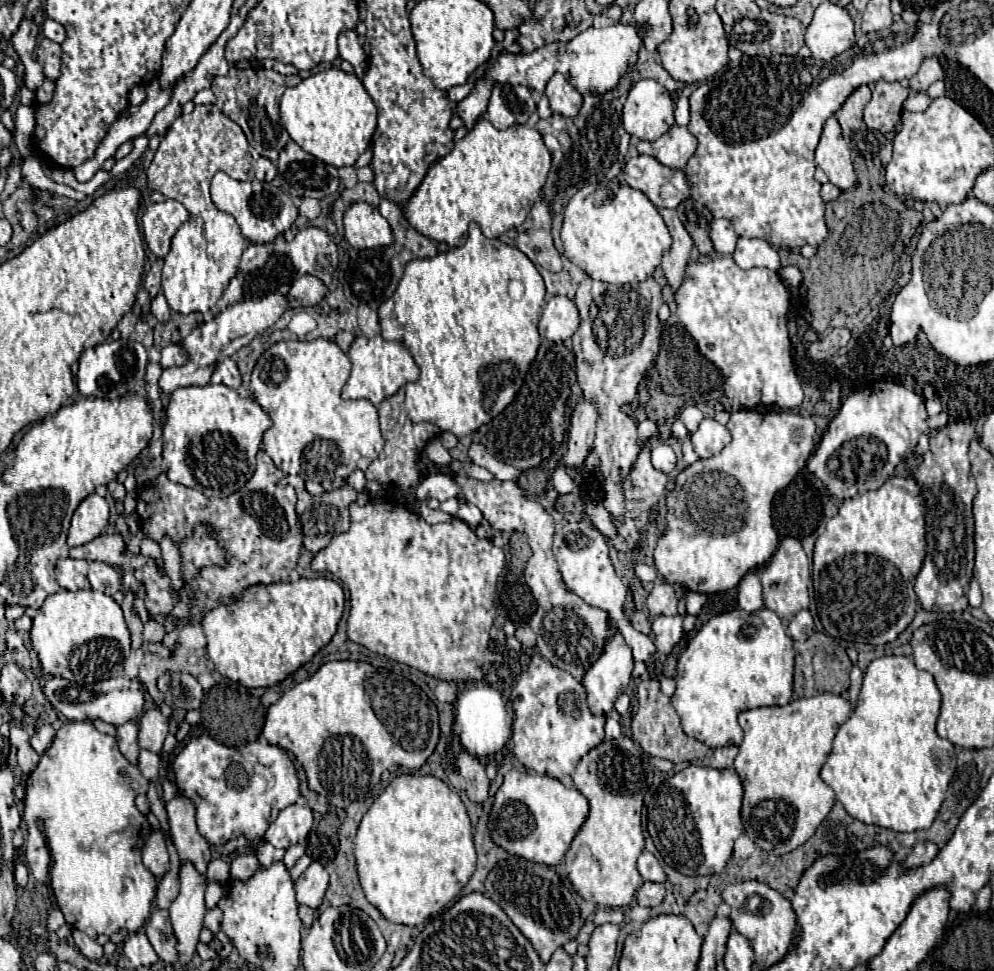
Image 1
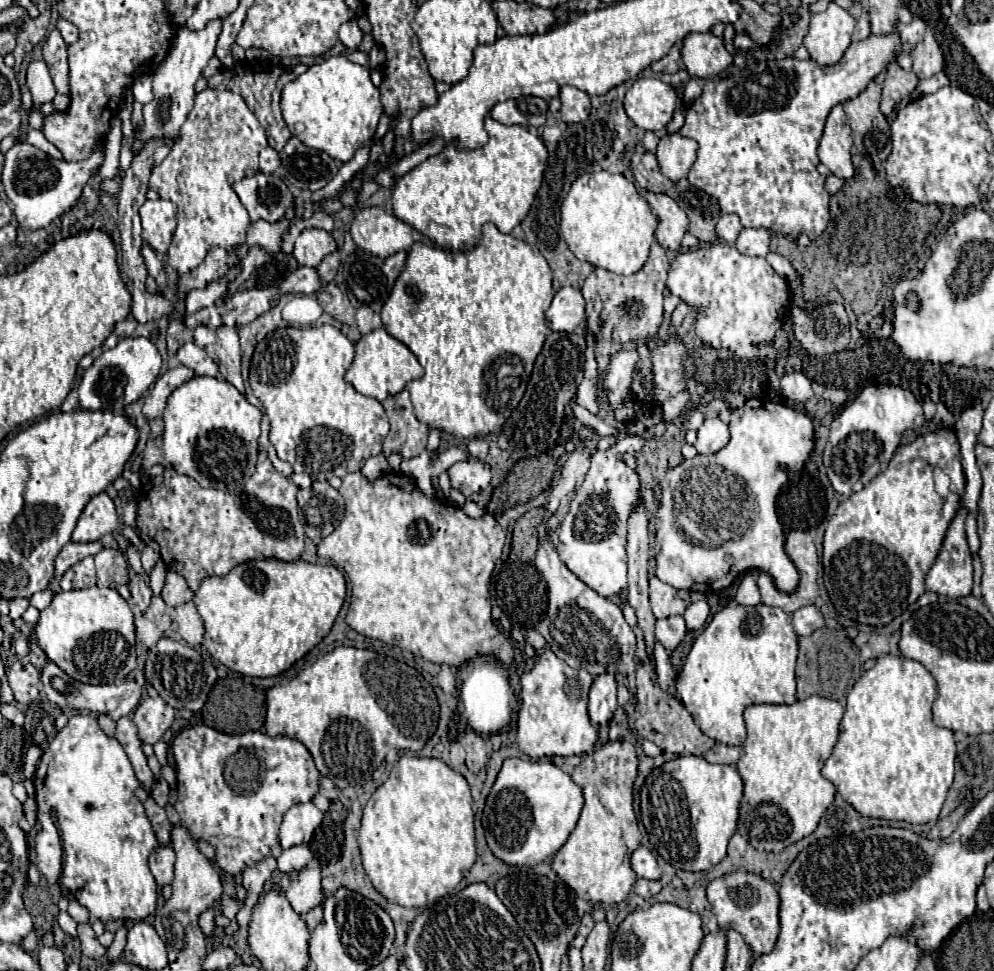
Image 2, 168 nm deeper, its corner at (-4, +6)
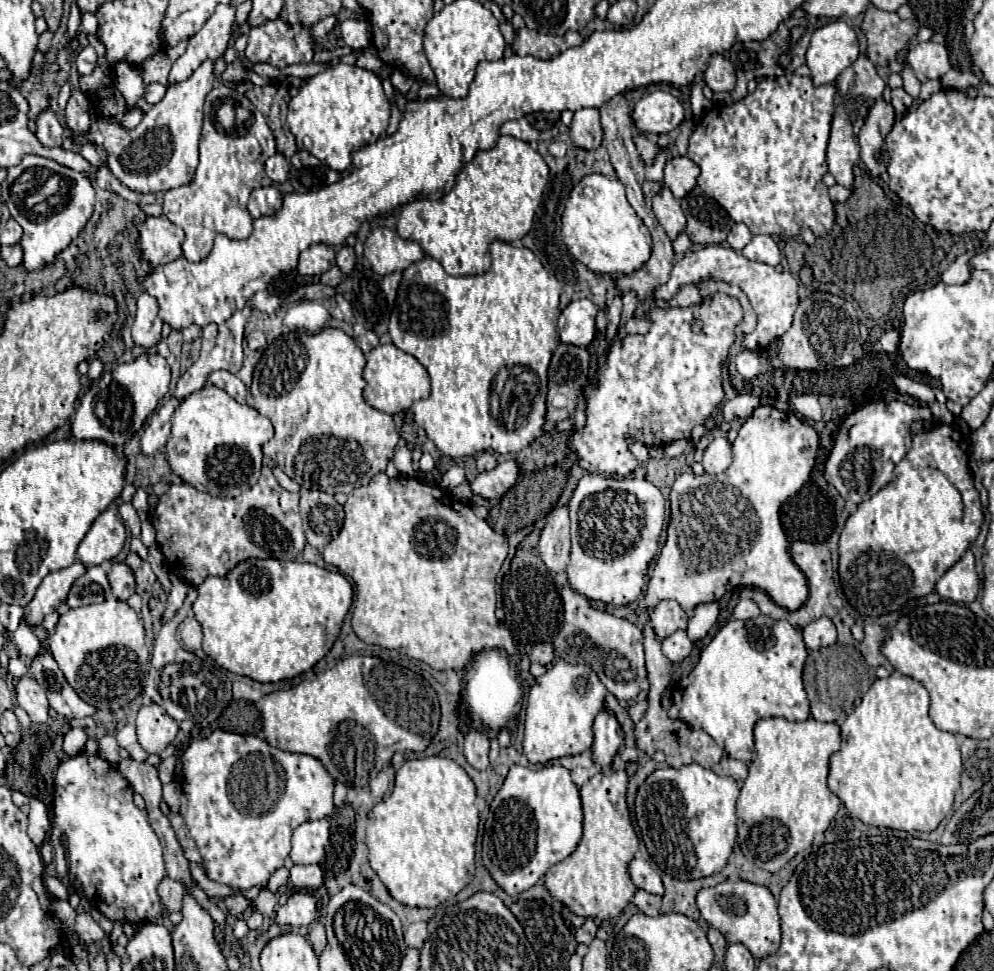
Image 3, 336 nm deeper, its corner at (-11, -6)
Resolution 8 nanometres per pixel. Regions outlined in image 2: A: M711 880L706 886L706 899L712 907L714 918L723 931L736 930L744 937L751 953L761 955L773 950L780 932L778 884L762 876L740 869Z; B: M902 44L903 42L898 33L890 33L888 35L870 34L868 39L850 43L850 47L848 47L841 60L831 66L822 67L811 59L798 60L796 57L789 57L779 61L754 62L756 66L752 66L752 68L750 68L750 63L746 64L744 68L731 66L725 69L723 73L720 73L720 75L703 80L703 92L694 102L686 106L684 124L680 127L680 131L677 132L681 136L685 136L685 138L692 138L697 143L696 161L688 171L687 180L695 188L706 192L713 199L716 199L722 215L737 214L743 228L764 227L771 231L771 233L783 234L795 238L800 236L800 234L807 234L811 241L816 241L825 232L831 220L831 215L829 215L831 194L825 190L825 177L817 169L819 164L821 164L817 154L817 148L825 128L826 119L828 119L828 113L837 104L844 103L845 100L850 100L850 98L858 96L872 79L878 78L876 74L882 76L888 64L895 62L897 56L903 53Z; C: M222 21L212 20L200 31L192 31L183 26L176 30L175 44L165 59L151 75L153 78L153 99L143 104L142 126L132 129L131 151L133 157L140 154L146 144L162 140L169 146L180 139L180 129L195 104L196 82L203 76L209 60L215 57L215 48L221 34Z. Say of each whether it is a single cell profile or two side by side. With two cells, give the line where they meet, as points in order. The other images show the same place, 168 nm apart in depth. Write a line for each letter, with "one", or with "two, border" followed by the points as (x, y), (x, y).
A: one
B: one
C: one

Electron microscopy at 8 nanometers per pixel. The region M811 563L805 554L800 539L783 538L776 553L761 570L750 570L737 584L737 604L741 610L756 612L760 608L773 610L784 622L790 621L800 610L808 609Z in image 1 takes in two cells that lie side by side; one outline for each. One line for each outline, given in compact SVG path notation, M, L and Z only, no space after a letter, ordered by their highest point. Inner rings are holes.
M783 538L779 541L776 553L767 565L759 570L762 582L764 606L773 610L784 622L790 621L800 610L808 609L809 586L811 584L811 563L805 554L800 539Z
M750 570L737 584L737 604L741 610L756 612L764 606L764 595L759 570Z

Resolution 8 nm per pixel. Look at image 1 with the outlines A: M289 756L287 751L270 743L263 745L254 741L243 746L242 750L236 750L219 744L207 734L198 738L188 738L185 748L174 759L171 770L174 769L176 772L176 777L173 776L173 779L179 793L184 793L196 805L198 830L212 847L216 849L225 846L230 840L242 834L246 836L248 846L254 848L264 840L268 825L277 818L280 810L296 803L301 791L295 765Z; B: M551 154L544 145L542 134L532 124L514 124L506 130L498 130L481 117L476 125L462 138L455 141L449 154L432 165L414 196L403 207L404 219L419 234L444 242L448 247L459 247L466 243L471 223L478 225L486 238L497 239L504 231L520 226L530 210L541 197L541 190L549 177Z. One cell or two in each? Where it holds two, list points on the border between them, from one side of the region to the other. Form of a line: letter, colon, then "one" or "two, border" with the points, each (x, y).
A: one
B: one

